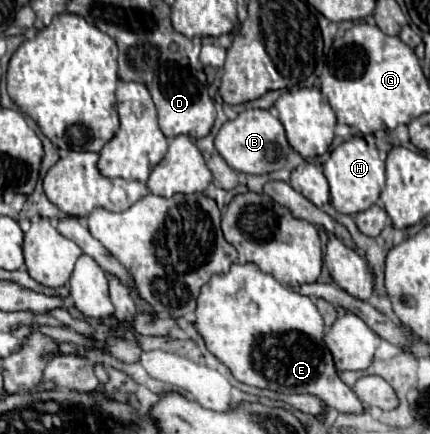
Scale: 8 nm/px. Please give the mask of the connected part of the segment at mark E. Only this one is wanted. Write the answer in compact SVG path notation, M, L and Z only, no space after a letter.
M234 263L228 273L214 275L200 289L200 295L196 299L194 325L202 335L208 351L216 355L238 381L278 393L312 393L340 413L364 411L362 401L352 393L348 385L340 381L332 355L326 351L326 345L322 341L324 321L316 305L310 301L310 297L300 295L296 289L280 285L270 273L260 271L254 263Z

